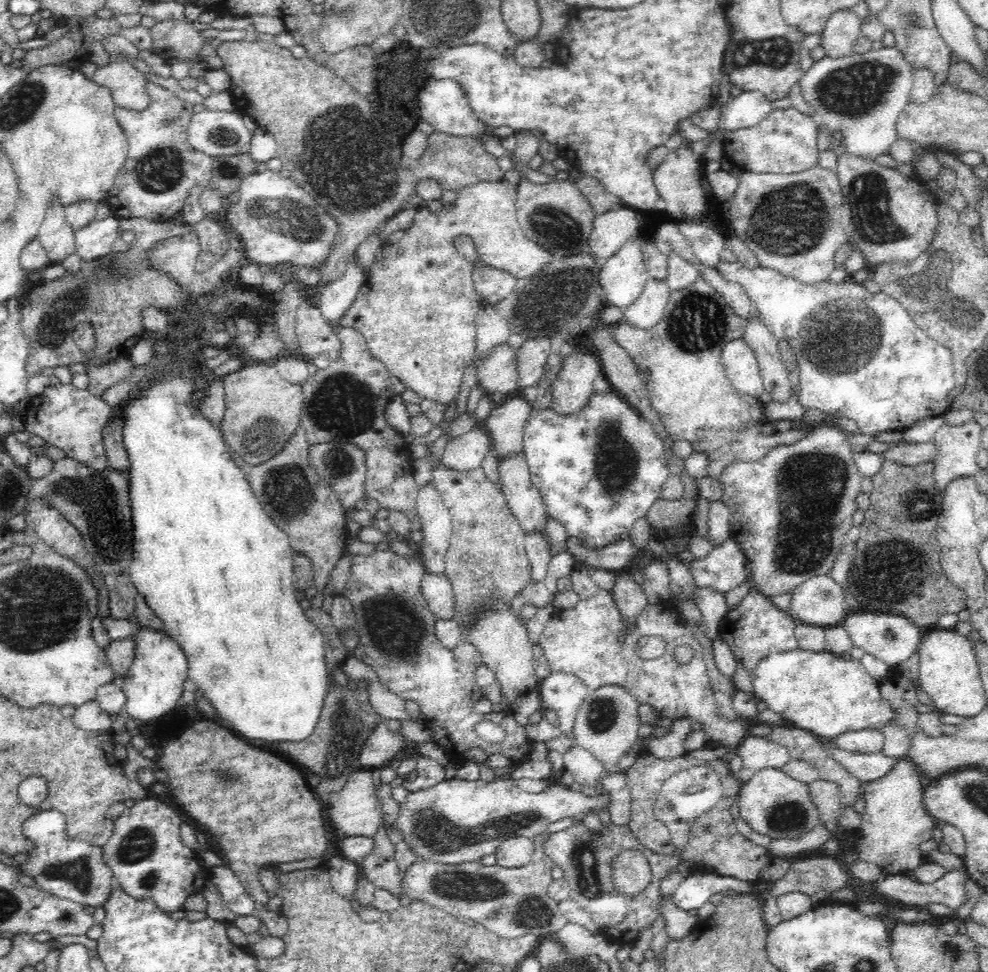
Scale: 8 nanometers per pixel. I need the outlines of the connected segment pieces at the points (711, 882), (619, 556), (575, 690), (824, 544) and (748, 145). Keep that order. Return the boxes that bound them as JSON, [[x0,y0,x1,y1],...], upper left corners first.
[[672,872,768,912],[568,538,638,574],[538,672,590,754],[720,420,862,598],[722,108,818,174]]

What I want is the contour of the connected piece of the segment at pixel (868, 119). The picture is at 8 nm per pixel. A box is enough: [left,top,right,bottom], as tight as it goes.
[802,48,914,160]

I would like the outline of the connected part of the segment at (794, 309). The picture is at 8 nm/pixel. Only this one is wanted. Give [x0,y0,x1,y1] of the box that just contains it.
[716,262,956,436]

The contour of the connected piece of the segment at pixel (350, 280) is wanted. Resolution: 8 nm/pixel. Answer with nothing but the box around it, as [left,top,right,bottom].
[318,258,366,330]

